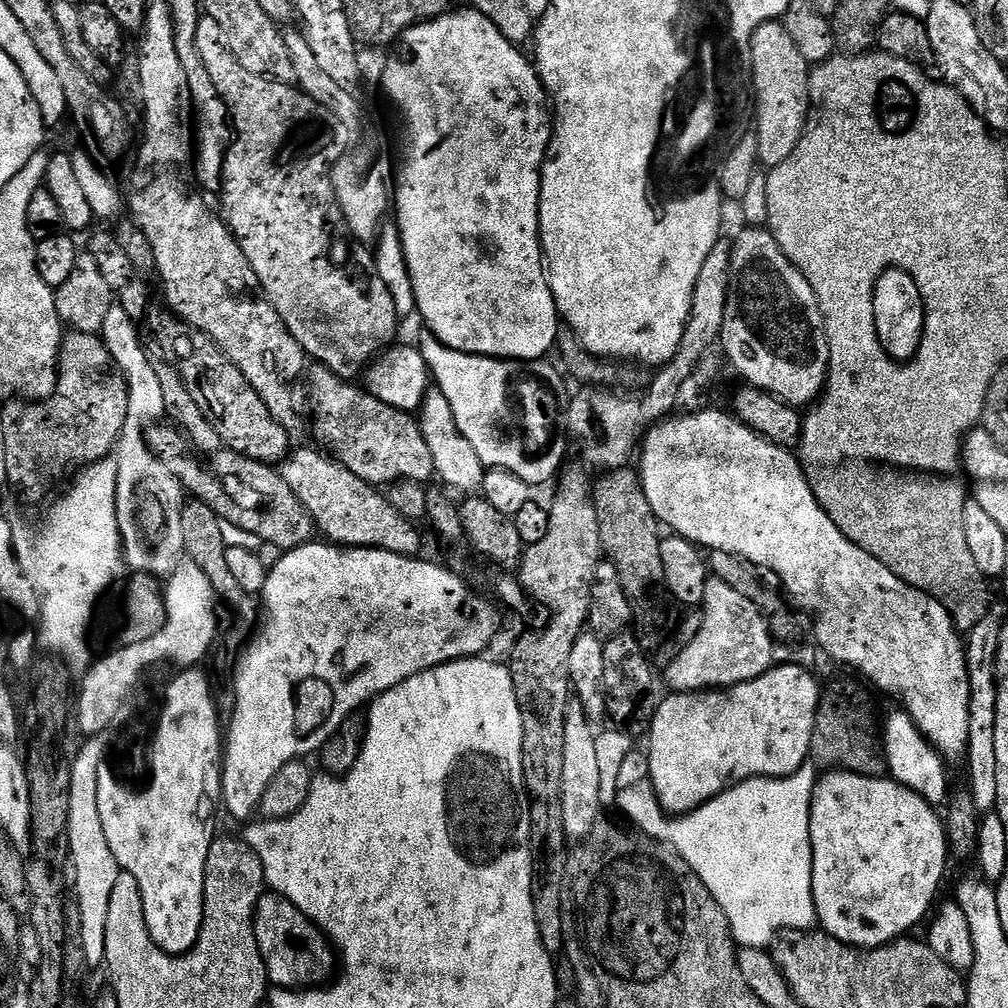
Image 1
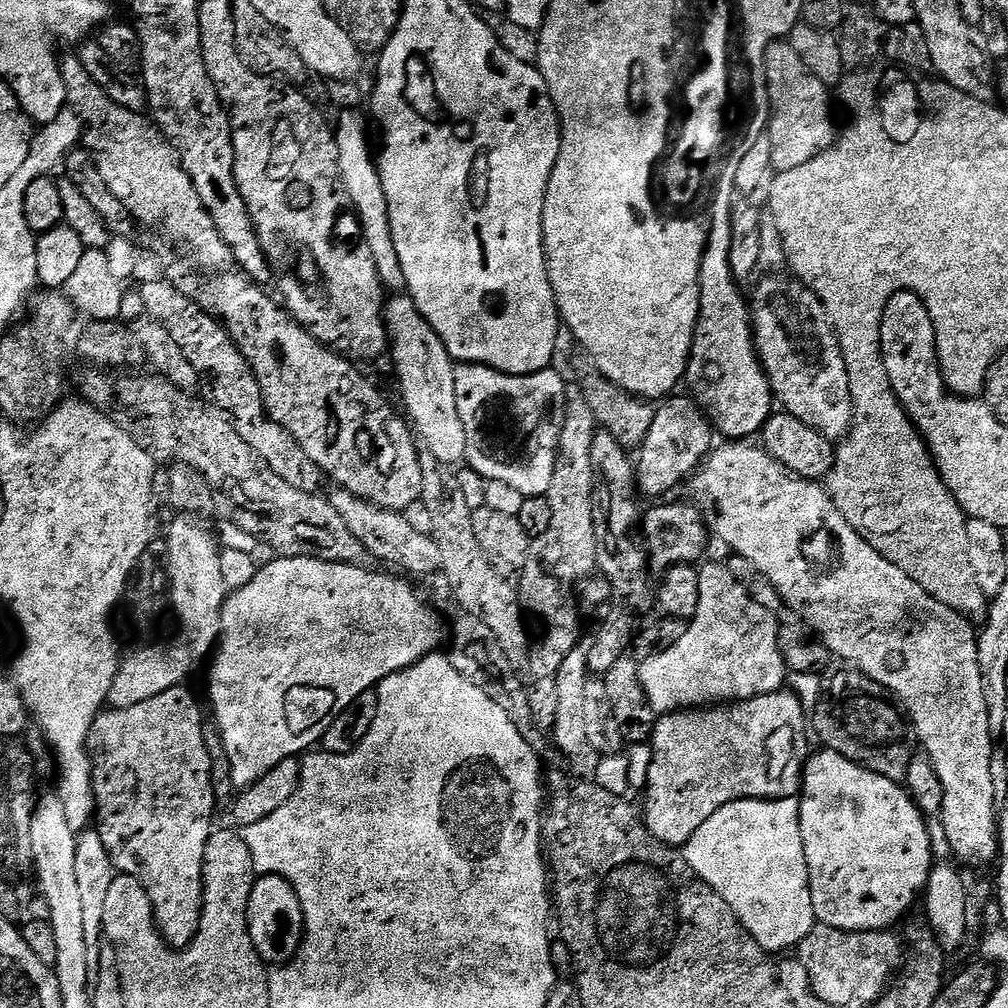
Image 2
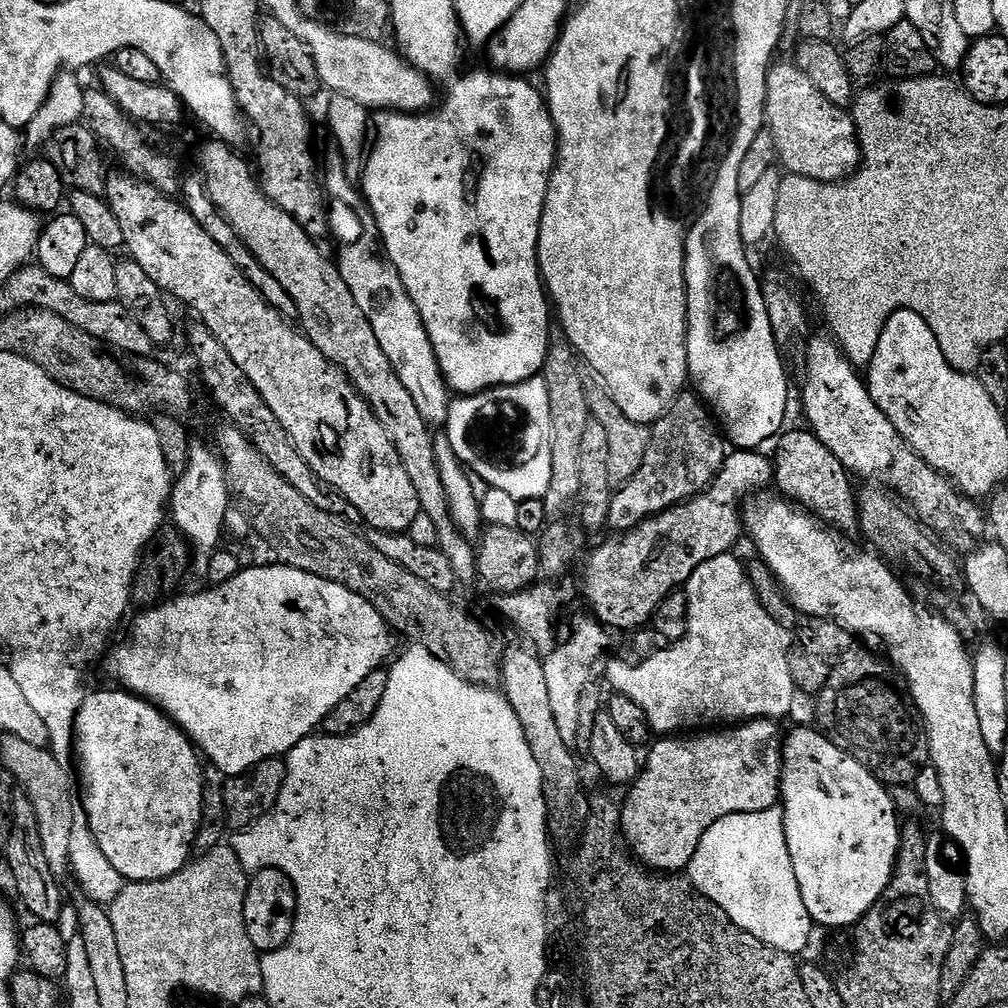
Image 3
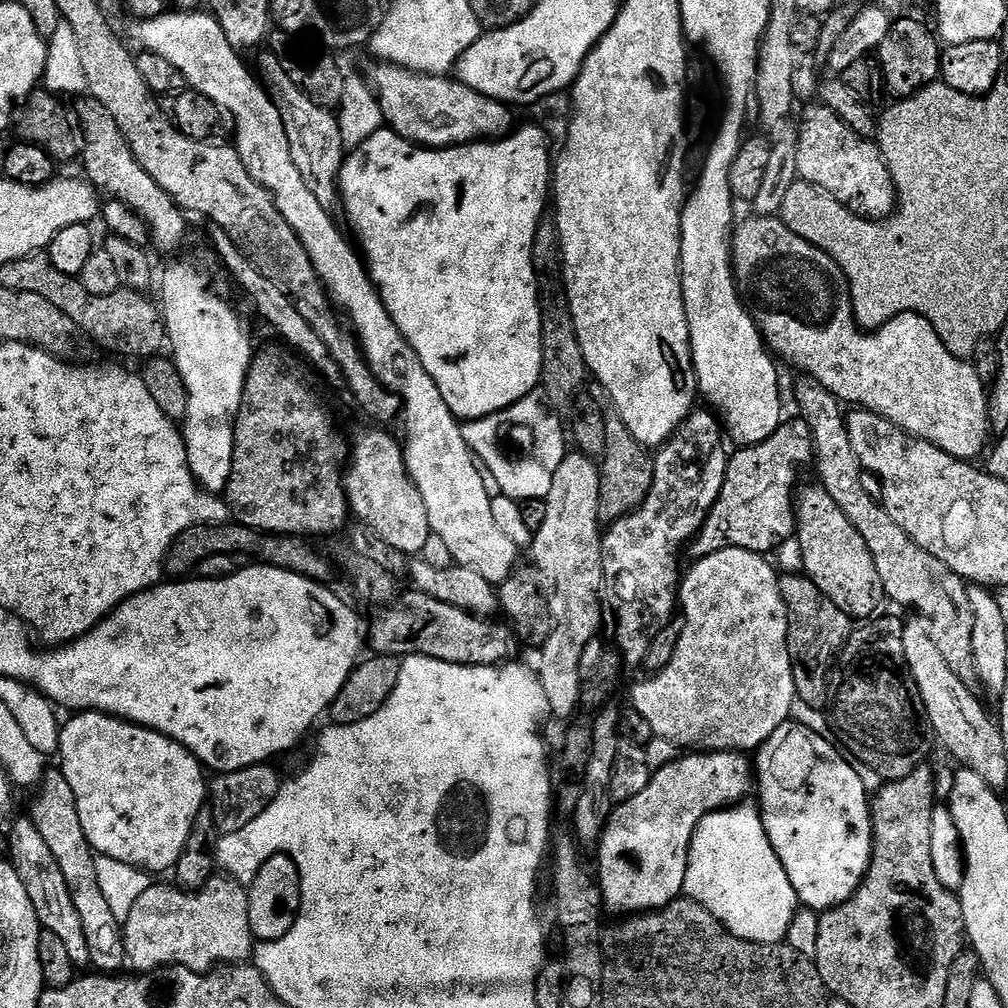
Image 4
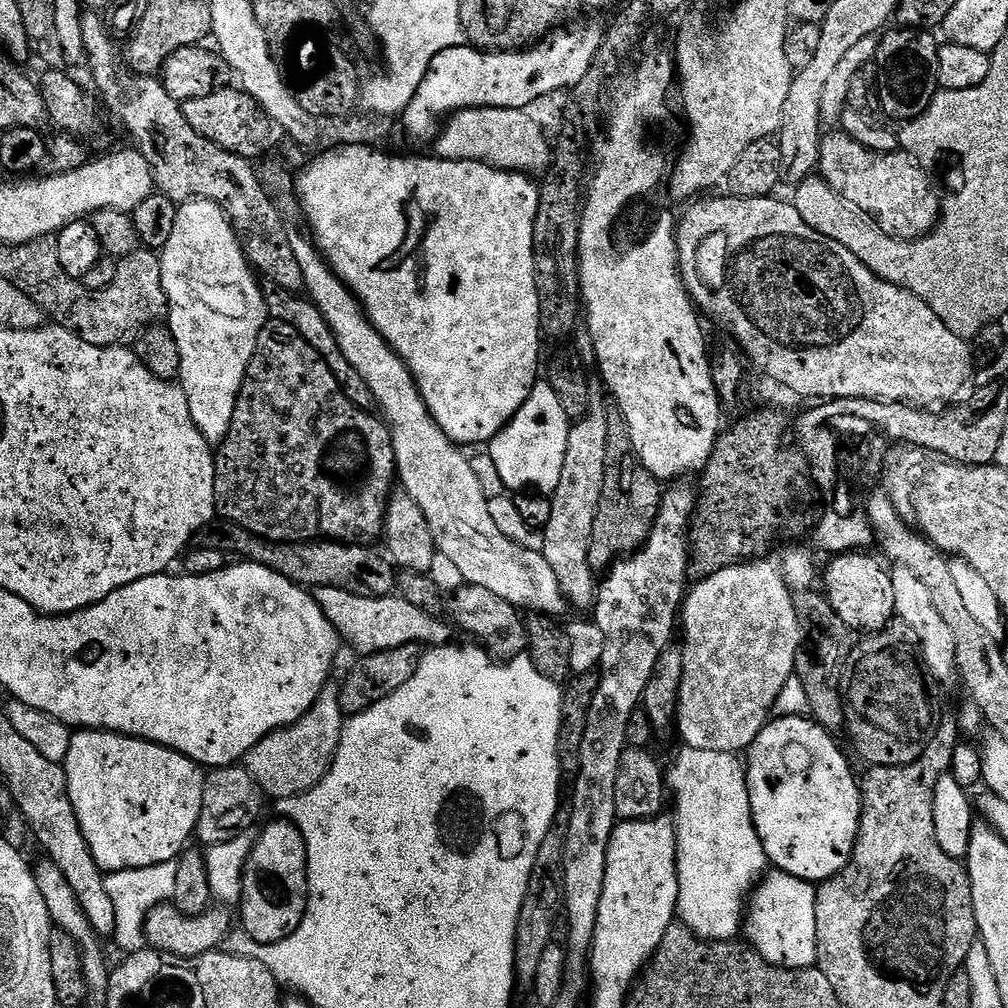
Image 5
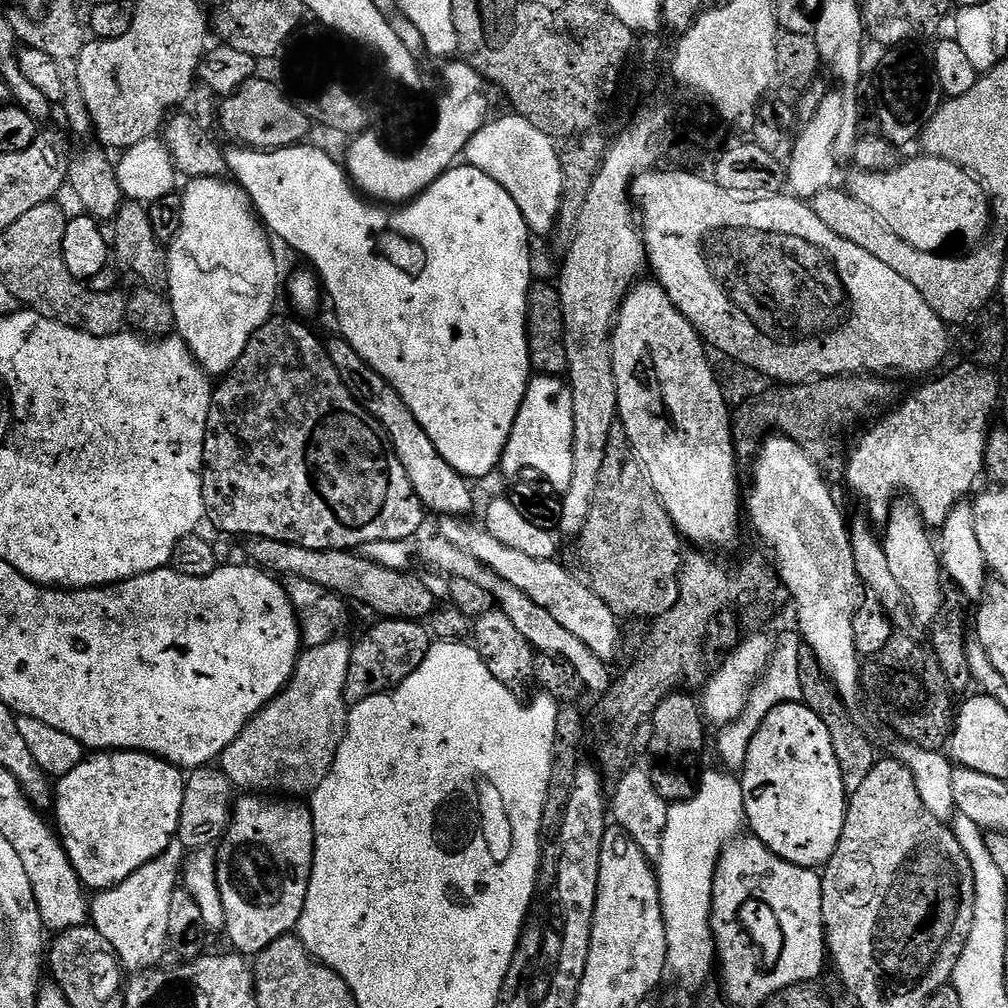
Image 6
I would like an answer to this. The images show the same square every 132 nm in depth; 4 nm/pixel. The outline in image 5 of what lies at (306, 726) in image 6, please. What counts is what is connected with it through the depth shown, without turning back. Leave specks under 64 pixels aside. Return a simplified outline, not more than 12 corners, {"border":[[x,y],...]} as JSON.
{"border":[[329,682],[296,724],[242,766],[265,797],[301,796],[328,773],[346,713]]}

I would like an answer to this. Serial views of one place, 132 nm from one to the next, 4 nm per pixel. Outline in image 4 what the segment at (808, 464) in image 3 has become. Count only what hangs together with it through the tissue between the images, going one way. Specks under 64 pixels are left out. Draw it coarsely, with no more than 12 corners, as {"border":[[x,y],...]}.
{"border":[[823,483],[795,493],[808,579],[853,621],[886,604],[874,554]]}

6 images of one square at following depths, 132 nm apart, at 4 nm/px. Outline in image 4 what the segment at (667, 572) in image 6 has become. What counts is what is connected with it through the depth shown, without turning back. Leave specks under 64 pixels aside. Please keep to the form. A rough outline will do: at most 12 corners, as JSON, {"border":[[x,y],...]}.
{"border":[[615,406],[604,408],[601,525],[644,505],[653,453]]}

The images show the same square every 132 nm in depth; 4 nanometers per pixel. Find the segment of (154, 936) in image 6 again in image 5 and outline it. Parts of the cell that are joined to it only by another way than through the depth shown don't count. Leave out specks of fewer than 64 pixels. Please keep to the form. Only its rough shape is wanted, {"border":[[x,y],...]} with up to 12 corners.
{"border":[[178,860],[107,873],[114,943],[143,951],[144,924],[175,889]]}

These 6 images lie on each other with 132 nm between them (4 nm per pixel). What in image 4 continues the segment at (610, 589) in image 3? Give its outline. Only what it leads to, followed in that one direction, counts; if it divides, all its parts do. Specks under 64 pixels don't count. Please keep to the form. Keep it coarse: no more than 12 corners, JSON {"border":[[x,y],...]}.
{"border":[[802,418],[737,449],[688,546],[772,554],[795,535],[813,461]]}

